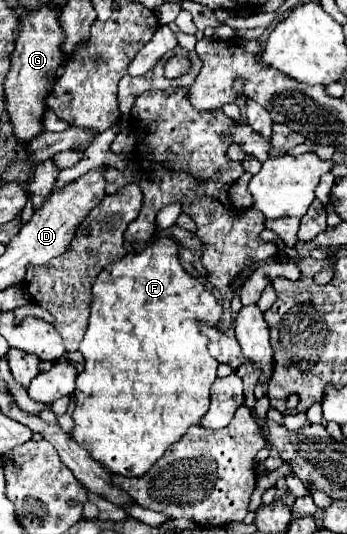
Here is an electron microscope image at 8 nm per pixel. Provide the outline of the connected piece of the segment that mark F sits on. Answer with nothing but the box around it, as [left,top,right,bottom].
[72,239,222,477]

